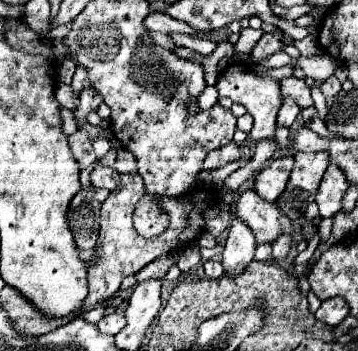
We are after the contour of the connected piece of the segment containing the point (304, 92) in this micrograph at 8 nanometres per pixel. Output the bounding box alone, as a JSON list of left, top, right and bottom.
[281,77,313,109]

